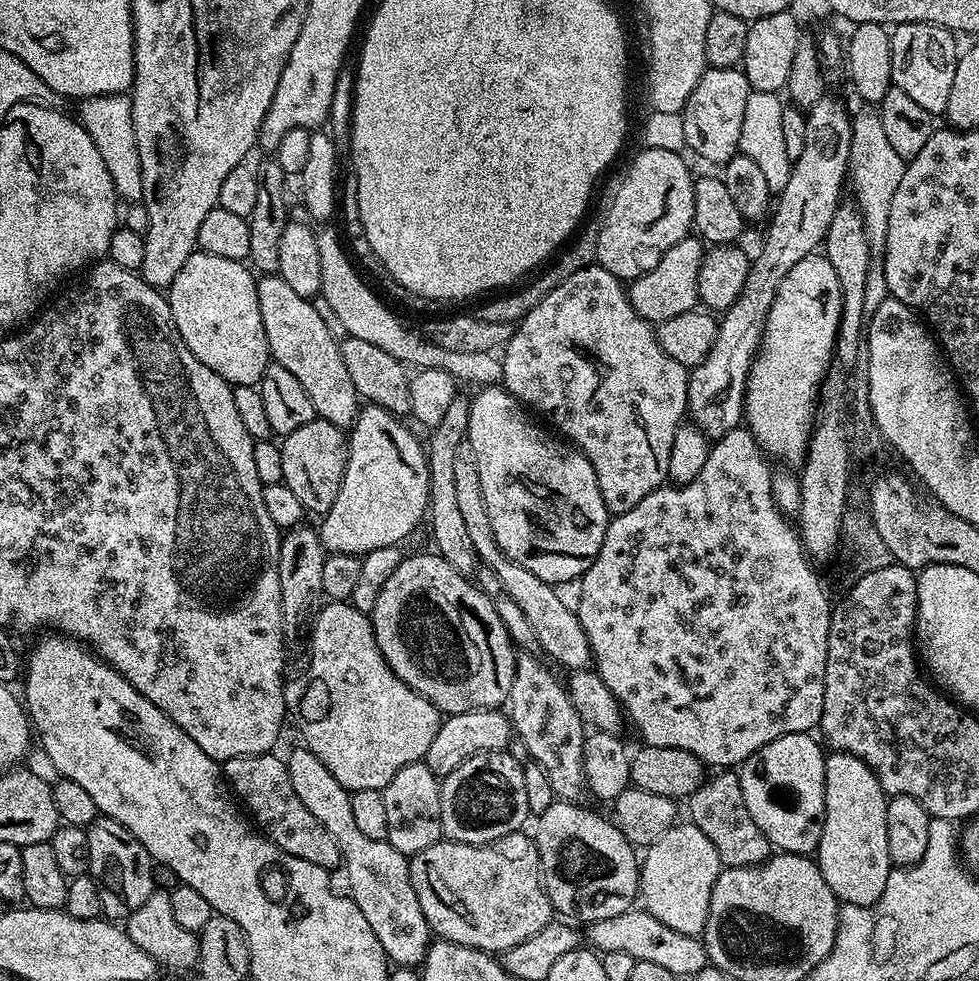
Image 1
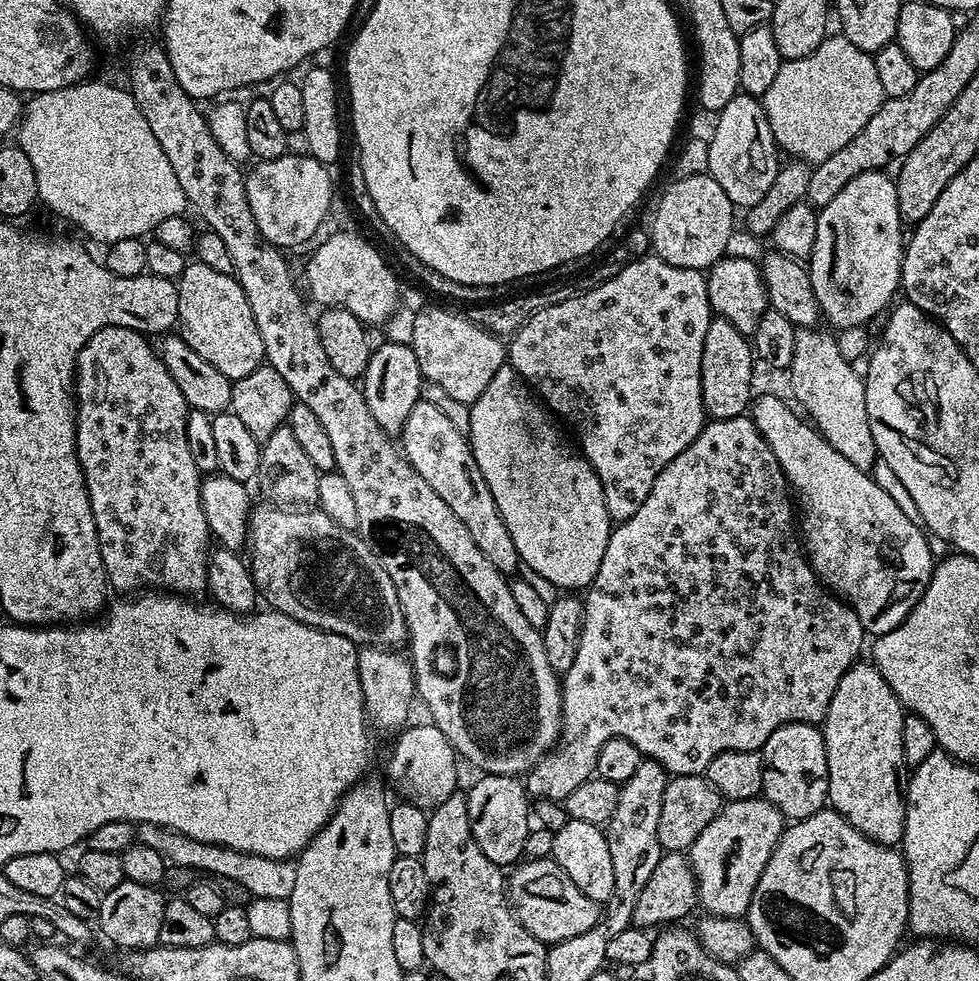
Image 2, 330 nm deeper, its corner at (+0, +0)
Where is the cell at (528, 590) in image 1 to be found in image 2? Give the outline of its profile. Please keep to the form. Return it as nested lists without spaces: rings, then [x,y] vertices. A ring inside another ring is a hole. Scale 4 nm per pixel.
[[[420,399],[410,410],[410,418],[406,418],[404,428],[398,433],[399,443],[402,445],[404,457],[430,482],[434,494],[454,510],[458,522],[470,530],[470,538],[490,558],[490,562],[505,574],[517,571],[520,555],[516,553],[514,538],[510,538],[510,530],[502,522],[502,514],[498,514],[498,506],[494,502],[494,494],[490,494],[490,486],[486,486],[486,478],[482,478],[482,470],[478,470],[478,462],[472,457],[472,446],[468,437],[438,406]]]

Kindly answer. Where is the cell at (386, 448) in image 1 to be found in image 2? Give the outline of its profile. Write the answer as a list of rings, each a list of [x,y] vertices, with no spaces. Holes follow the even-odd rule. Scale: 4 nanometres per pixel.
[[[384,342],[381,348],[372,348],[372,357],[368,359],[368,365],[362,377],[362,391],[366,398],[366,406],[370,408],[370,414],[374,414],[374,422],[378,422],[380,429],[389,434],[398,434],[404,428],[406,418],[410,418],[410,410],[422,399],[422,377],[418,358],[414,358],[414,350],[411,344],[393,344]]]

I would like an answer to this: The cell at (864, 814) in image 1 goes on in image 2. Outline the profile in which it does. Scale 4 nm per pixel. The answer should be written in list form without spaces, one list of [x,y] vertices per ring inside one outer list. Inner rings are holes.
[[[857,662],[850,670],[846,670],[842,682],[838,682],[838,690],[834,690],[834,698],[830,698],[828,713],[822,725],[828,763],[828,804],[838,814],[842,814],[842,818],[846,818],[854,830],[875,844],[885,846],[899,845],[904,838],[906,792],[902,787],[902,777],[906,765],[902,750],[902,722],[905,715],[900,699],[894,690],[890,690],[886,678],[882,678],[876,665]]]

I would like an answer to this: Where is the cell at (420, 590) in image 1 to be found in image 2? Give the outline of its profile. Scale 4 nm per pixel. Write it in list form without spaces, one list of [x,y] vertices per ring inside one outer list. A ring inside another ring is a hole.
[[[268,504],[255,505],[250,512],[250,567],[263,603],[284,612],[289,620],[345,636],[357,646],[403,645],[408,627],[394,582],[362,537],[351,528],[338,526],[319,507],[289,510]]]

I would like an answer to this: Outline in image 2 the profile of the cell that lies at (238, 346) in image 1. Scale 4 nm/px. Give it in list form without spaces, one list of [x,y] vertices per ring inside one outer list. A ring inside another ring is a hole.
[[[199,262],[185,263],[184,273],[178,281],[178,321],[179,335],[194,350],[194,354],[202,354],[210,366],[222,370],[226,378],[233,382],[246,378],[254,369],[265,363],[264,347],[262,346],[262,334],[258,334],[258,326],[254,314],[250,310],[250,302],[242,290],[242,286],[236,281],[235,275],[213,270]]]

